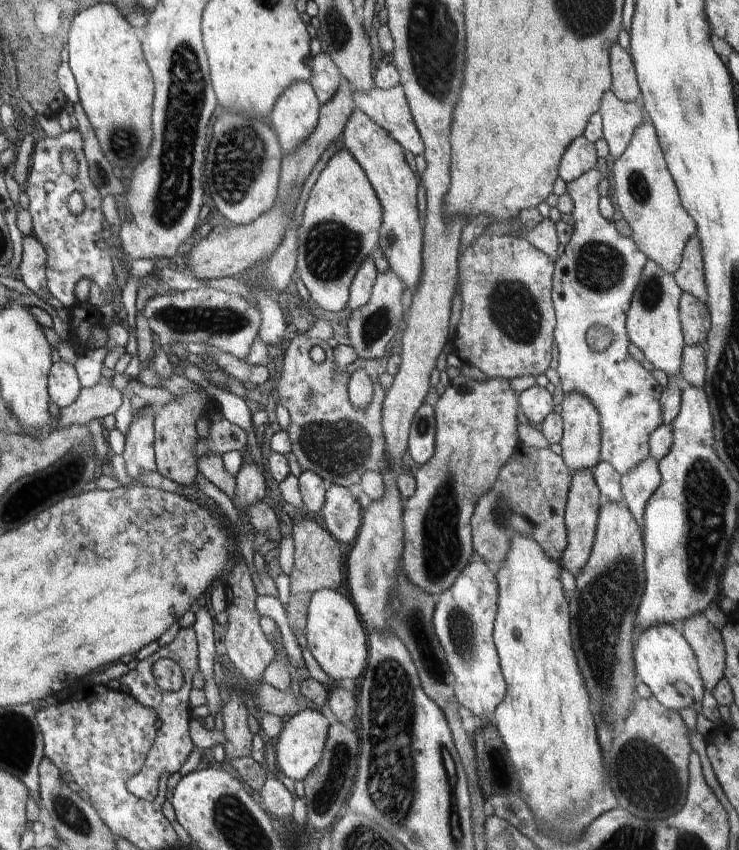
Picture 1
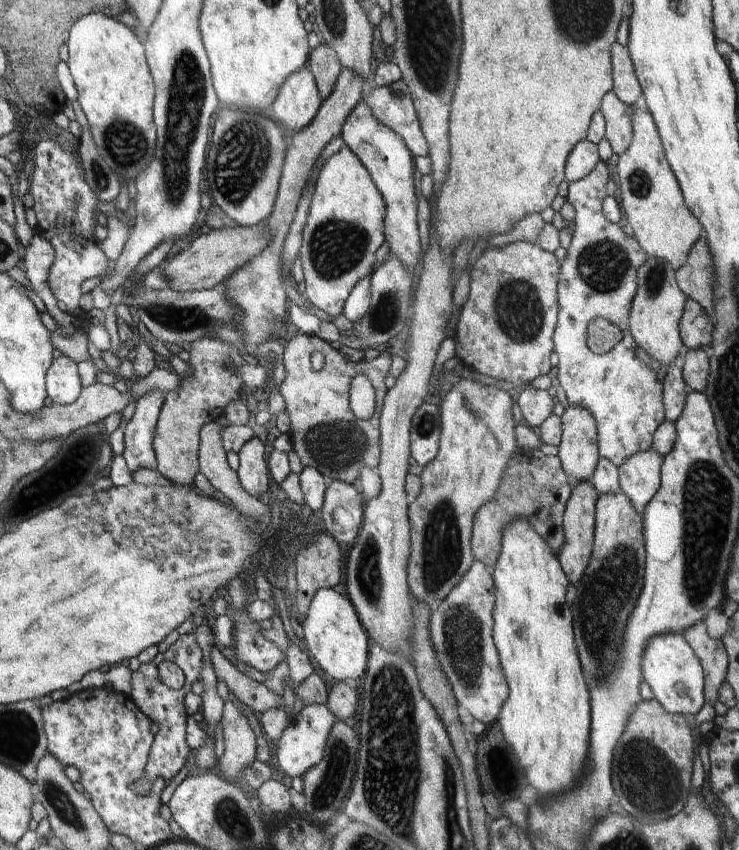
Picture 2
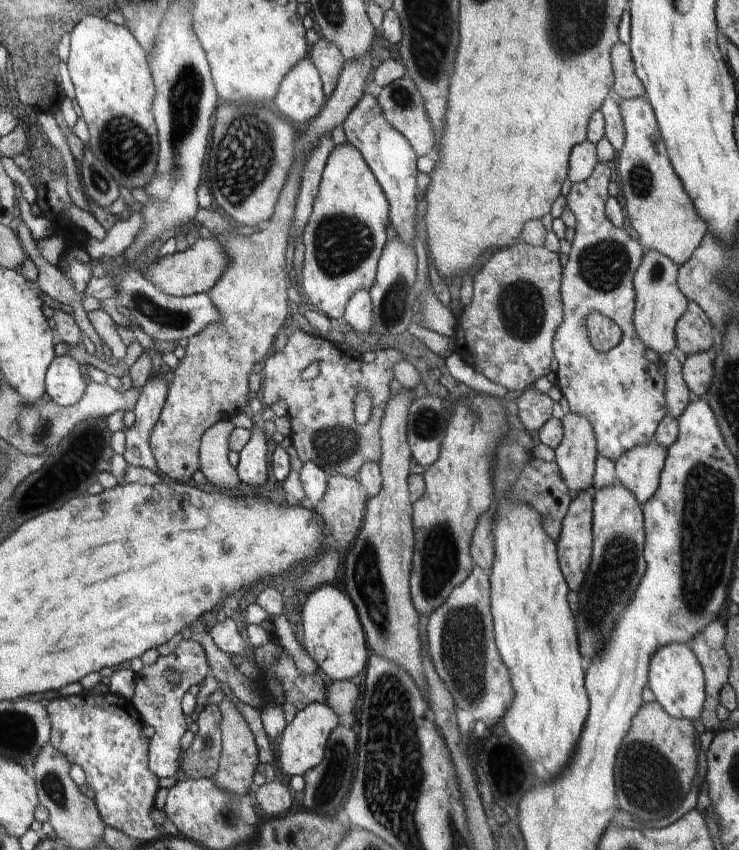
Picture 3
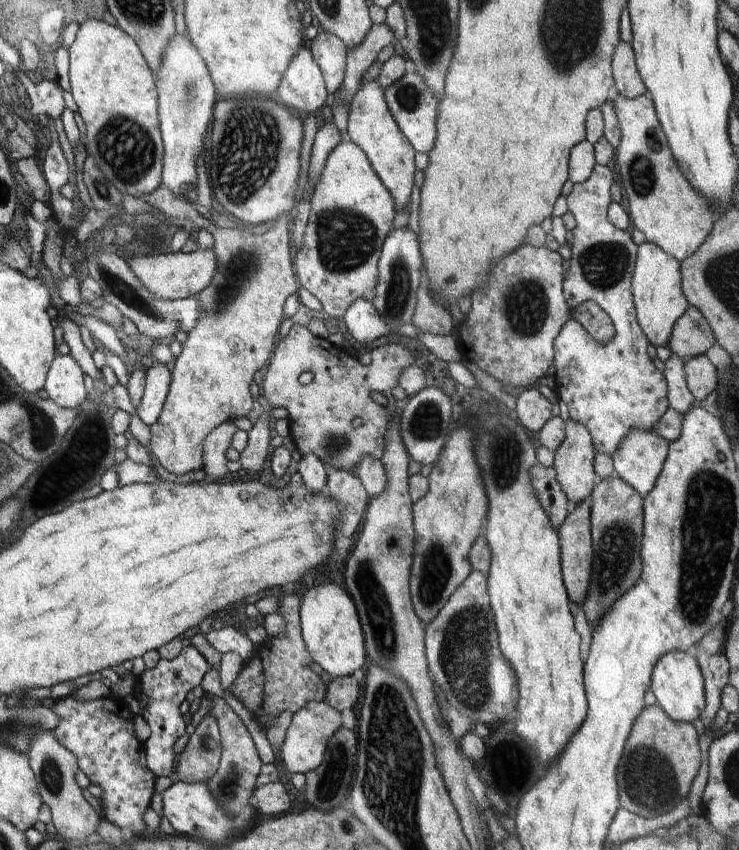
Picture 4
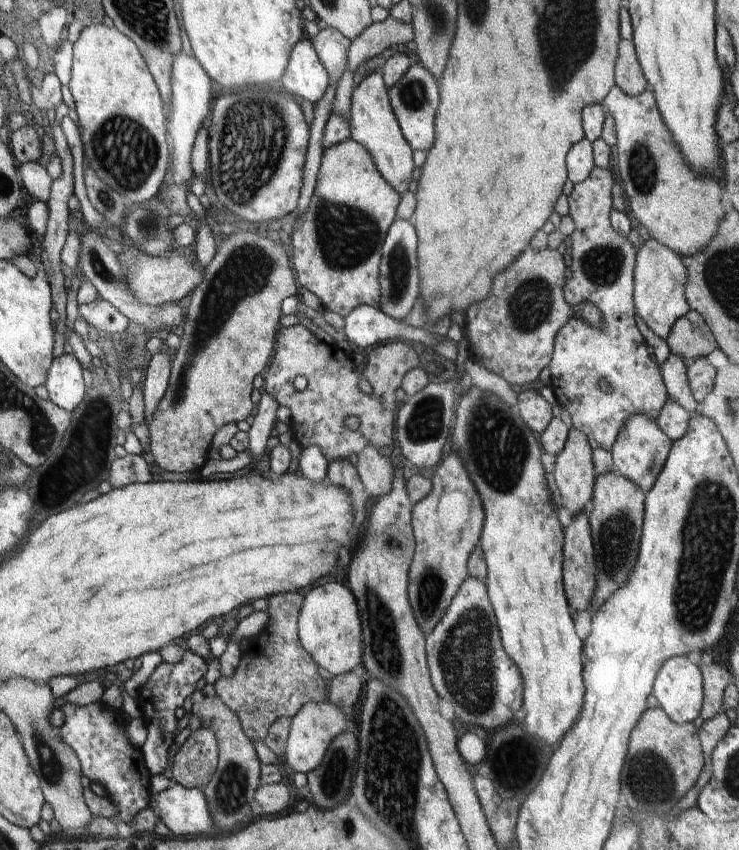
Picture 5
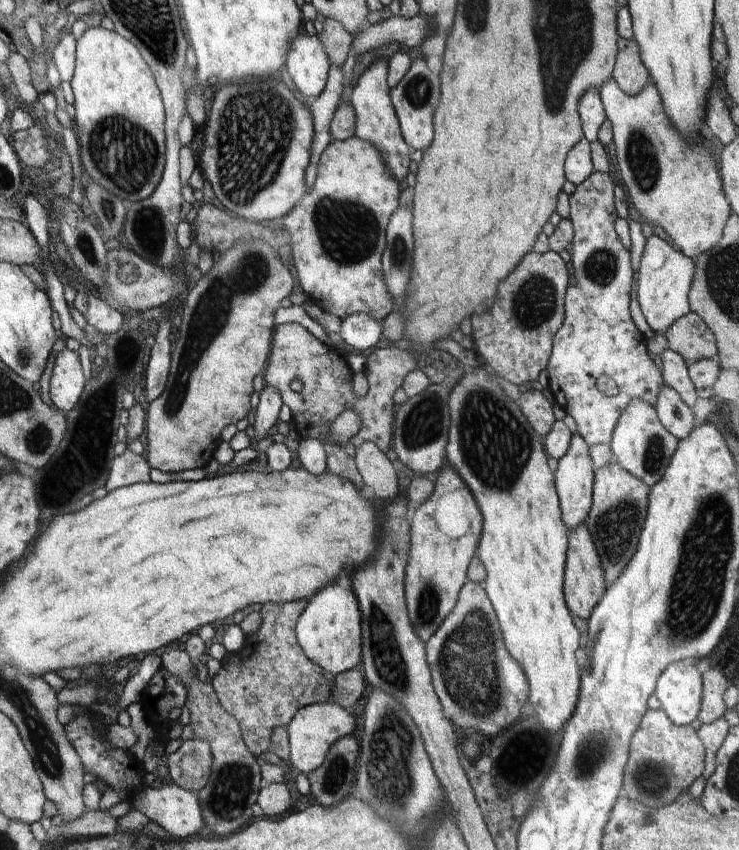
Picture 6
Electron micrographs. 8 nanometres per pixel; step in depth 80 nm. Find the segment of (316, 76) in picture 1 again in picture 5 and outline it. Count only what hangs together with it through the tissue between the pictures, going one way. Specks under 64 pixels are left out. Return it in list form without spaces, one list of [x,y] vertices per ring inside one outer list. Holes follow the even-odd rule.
[[[326,26],[310,42],[314,44],[314,50],[328,72],[329,84],[338,84],[348,65],[350,40],[344,38],[338,30]]]

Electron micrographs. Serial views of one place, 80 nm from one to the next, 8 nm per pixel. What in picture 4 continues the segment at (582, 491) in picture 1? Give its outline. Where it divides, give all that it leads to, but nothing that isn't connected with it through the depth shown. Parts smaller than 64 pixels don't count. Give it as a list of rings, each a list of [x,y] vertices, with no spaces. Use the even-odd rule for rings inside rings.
[[[582,501],[569,514],[559,528],[561,548],[561,571],[564,586],[572,602],[578,606],[584,602],[590,586],[590,575],[593,563],[593,544],[591,541],[591,509]]]

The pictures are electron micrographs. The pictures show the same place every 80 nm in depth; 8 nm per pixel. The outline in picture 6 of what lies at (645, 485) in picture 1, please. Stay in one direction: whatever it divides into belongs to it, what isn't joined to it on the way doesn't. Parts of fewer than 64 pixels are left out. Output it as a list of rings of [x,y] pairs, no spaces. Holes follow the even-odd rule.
[[[634,398],[634,402],[630,402],[618,418],[610,446],[617,466],[626,470],[626,473],[630,472],[650,489],[662,478],[670,464],[670,458],[678,448],[678,442],[658,420],[654,406],[642,402],[640,398]]]

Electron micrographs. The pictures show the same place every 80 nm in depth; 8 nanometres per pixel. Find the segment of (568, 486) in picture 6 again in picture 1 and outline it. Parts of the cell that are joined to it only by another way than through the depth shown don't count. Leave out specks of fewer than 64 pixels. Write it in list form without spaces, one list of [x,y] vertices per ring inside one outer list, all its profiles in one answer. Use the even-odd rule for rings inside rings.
[[[570,392],[564,396],[562,401],[561,418],[563,420],[563,436],[560,444],[562,445],[562,458],[571,472],[578,470],[592,470],[600,461],[601,452],[601,429],[600,414],[596,406],[582,394]]]

